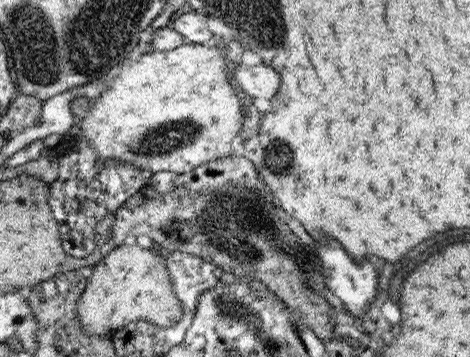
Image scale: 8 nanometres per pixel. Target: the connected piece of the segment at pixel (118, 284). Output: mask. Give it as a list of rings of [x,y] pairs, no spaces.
[[[123,244],[109,249],[92,269],[93,275],[86,280],[77,308],[77,320],[86,335],[109,336],[113,331],[139,320],[155,323],[159,328],[179,323],[182,306],[174,293],[164,256],[141,248],[139,244]]]

